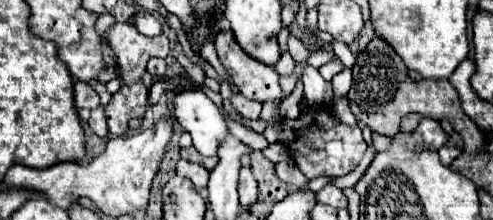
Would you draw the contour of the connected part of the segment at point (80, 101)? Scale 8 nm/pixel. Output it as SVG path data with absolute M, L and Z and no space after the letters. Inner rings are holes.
M74 79L74 105L78 109L94 109L100 105L100 97L88 83Z

